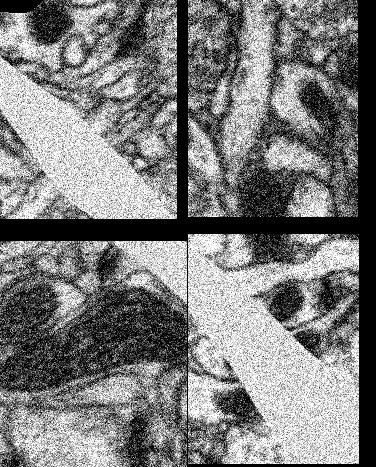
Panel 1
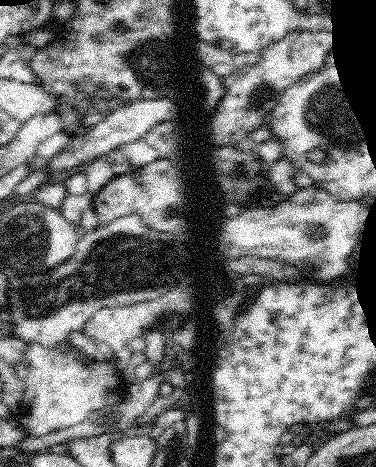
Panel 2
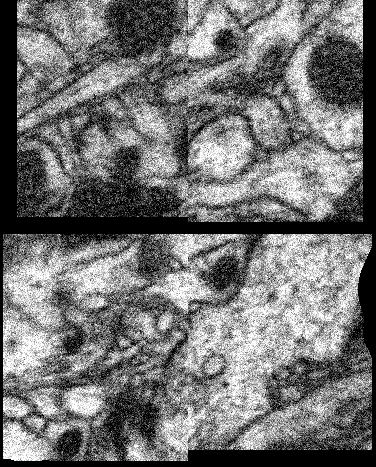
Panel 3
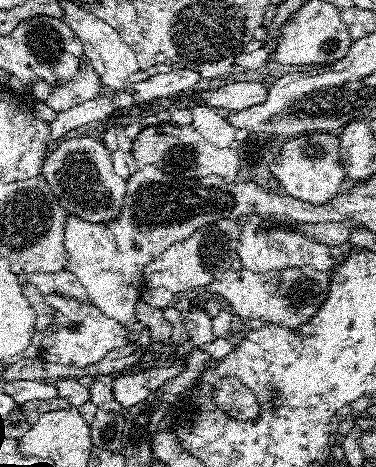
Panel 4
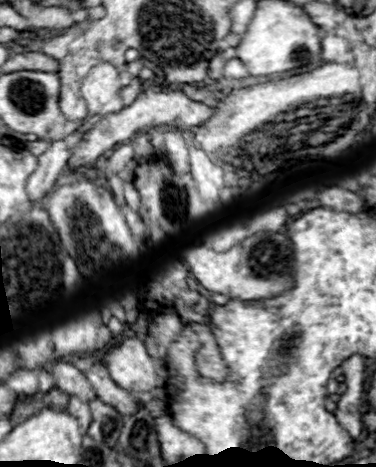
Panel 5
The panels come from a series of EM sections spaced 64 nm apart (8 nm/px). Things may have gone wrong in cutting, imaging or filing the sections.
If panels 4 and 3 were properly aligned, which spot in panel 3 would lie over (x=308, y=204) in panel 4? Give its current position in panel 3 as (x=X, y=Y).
(x=221, y=186)

